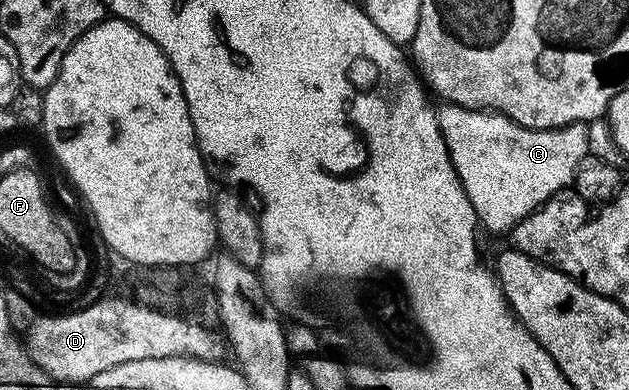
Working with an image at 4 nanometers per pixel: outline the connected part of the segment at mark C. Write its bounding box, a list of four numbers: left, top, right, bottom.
[437,104,589,235]

